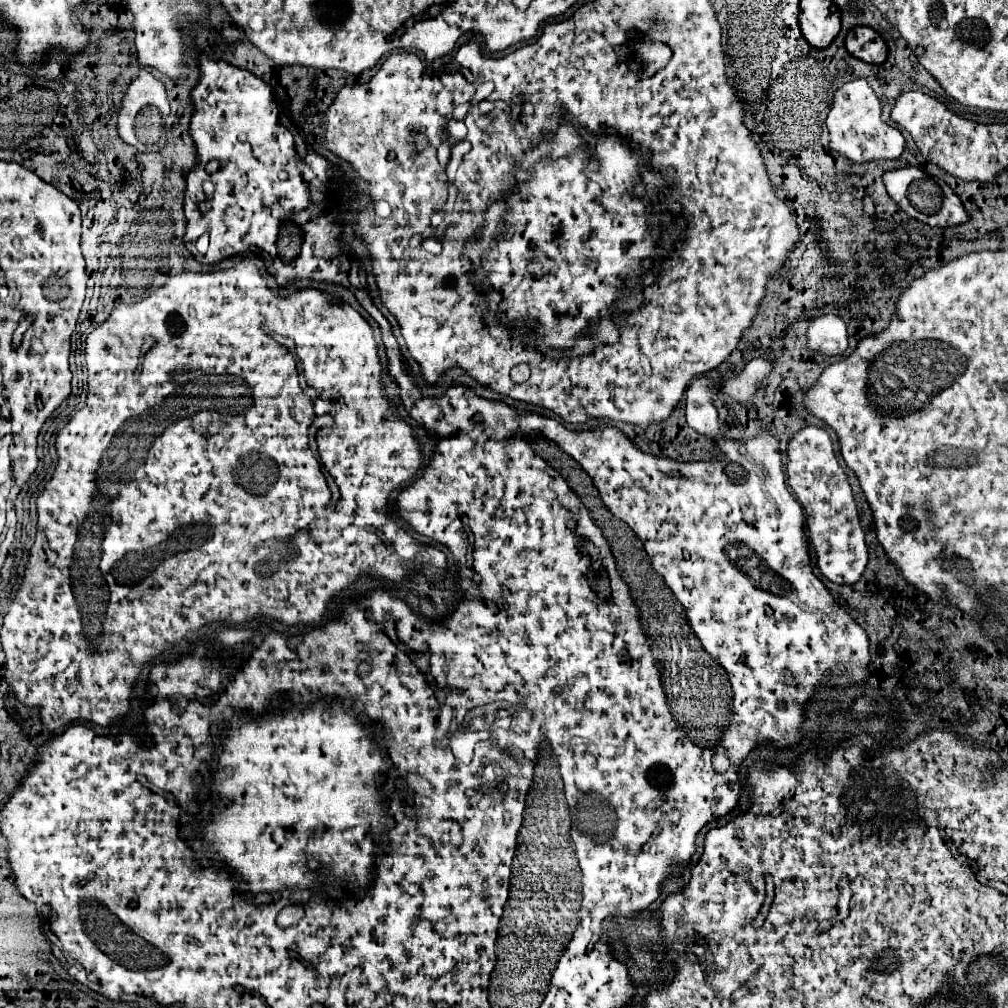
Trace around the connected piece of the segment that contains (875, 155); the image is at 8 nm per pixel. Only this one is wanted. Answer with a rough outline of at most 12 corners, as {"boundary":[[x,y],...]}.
{"boundary":[[865,79],[835,91],[831,149],[855,163],[899,157],[901,131],[881,119]]}

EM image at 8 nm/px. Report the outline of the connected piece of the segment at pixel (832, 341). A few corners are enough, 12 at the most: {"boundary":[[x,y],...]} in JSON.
{"boundary":[[811,319],[807,349],[827,357],[847,349],[845,321]]}

